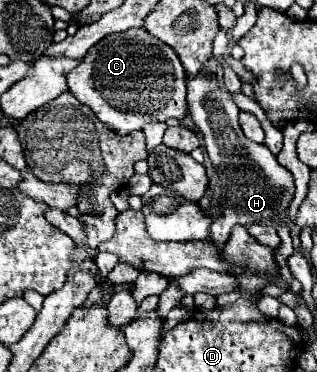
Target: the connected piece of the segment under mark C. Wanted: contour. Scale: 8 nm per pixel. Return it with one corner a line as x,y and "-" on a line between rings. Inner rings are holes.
131,28
127,32
105,36
87,52
81,64
67,74
71,94
81,104
87,104
95,112
95,116
109,126
109,130
117,130
117,134
131,134
135,130
141,130
149,122
167,122
169,118
183,120
187,116
185,82
185,68
175,50
163,44
159,38
151,36
145,28

